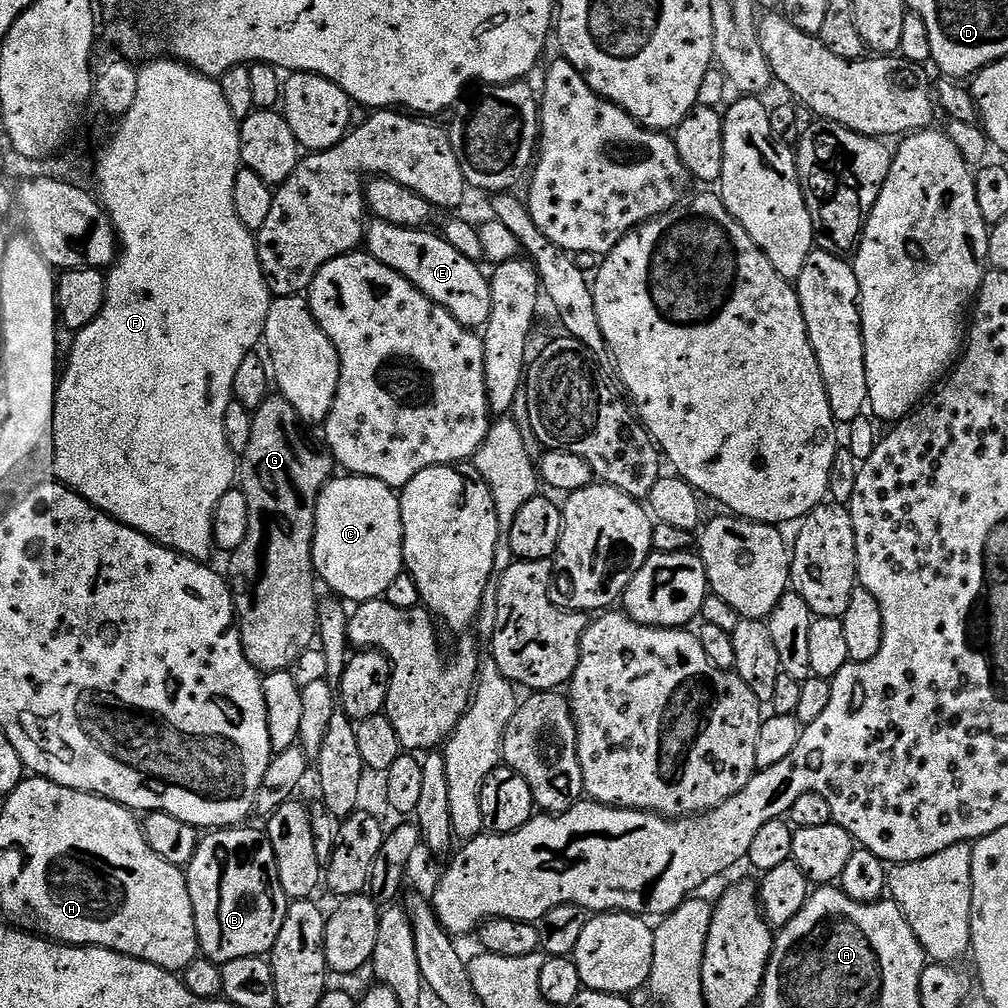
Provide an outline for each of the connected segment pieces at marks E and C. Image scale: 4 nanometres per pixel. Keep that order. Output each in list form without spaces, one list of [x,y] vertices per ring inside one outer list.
[[[373,219],[366,228],[366,251],[378,262],[390,266],[402,278],[406,278],[426,298],[438,302],[462,326],[473,330],[483,329],[490,318],[492,305],[492,286],[489,277],[484,276],[481,265],[475,260],[466,258],[466,254],[458,254],[450,242],[446,242],[443,235],[436,236],[432,230],[419,228],[403,228],[394,226],[390,222]]]
[[[340,474],[329,480],[316,500],[312,564],[323,587],[325,584],[341,601],[381,599],[390,582],[405,571],[399,495],[378,478]]]

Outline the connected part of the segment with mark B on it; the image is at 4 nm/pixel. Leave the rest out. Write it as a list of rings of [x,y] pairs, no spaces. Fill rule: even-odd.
[[[237,826],[234,828],[221,828],[212,830],[201,839],[194,858],[186,865],[188,889],[190,890],[190,902],[194,906],[194,922],[196,923],[196,937],[200,943],[199,951],[203,959],[212,960],[215,964],[234,962],[234,958],[250,958],[251,956],[267,957],[271,953],[274,942],[278,938],[278,930],[282,930],[282,922],[286,918],[286,910],[289,906],[288,895],[282,890],[282,882],[278,882],[278,866],[274,858],[274,846],[270,846],[267,831],[249,826]]]

